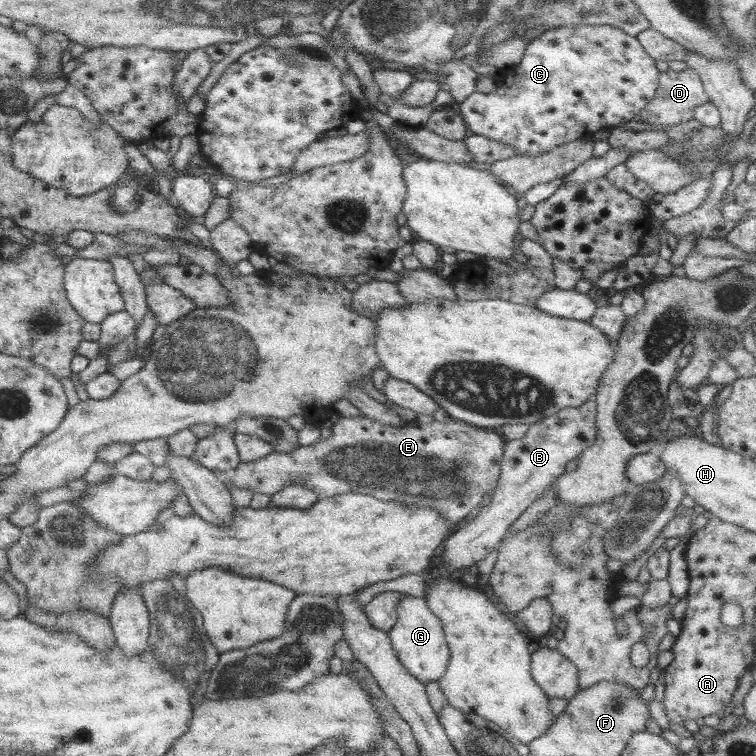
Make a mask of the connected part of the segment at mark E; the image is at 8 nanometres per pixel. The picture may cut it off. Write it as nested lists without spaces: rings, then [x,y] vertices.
[[[340,416],[332,426],[332,436],[328,439],[320,439],[288,453],[273,450],[260,460],[241,463],[235,468],[234,484],[238,488],[270,496],[286,485],[302,485],[316,492],[320,498],[358,493],[373,496],[381,501],[396,500],[414,507],[435,508],[456,527],[484,500],[486,494],[493,494],[497,487],[506,439],[492,430],[472,426],[450,417],[447,419],[445,422],[433,420],[429,424],[406,422],[402,427],[392,427],[366,416]]]

